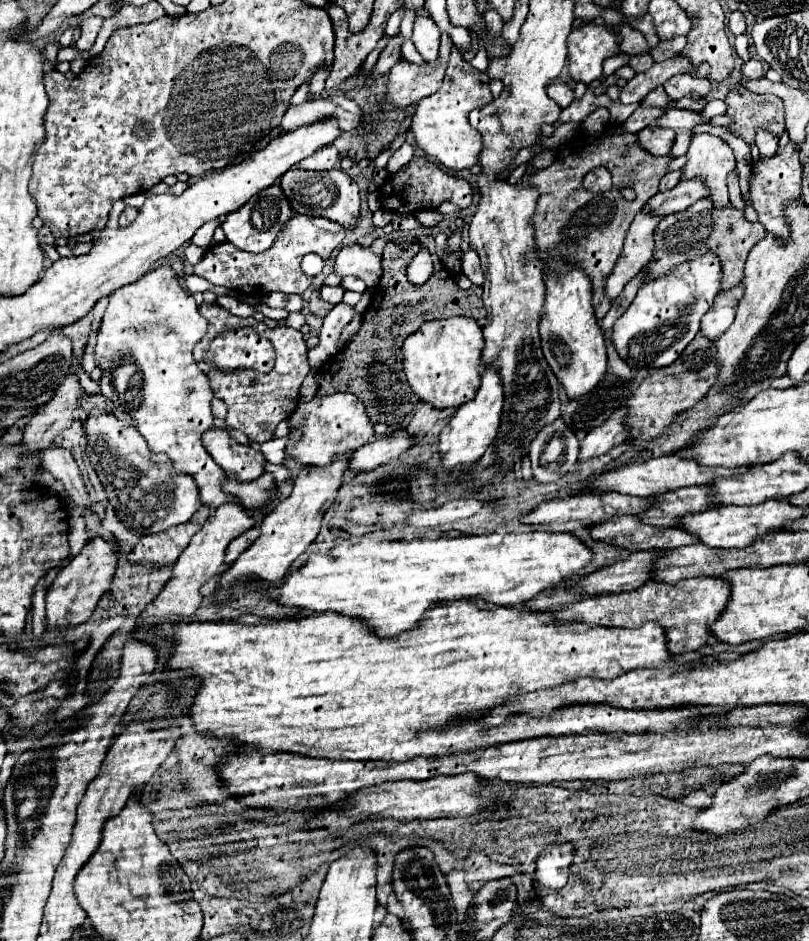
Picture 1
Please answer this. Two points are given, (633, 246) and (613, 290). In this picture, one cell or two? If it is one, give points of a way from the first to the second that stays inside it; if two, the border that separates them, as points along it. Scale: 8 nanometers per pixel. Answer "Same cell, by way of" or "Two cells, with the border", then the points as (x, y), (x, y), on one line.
Same cell, by way of (625, 268)

